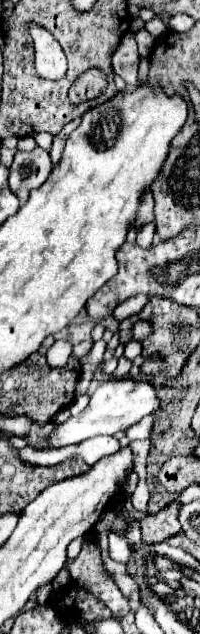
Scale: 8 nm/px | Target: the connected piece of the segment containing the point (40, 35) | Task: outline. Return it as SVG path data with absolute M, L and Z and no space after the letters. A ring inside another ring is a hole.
M29 23L29 33L35 42L35 68L41 78L59 80L67 72L67 58L59 42L41 26Z

